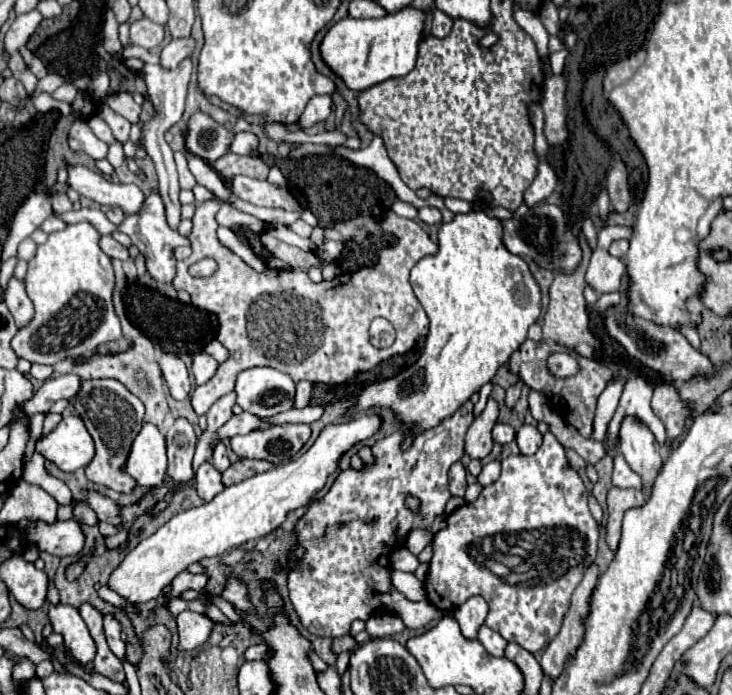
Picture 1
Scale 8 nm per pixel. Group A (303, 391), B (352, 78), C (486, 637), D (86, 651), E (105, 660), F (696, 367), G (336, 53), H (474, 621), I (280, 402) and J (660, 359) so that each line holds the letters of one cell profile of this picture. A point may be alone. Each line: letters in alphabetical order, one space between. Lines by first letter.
A
B G
C
D
E
F J
H
I

